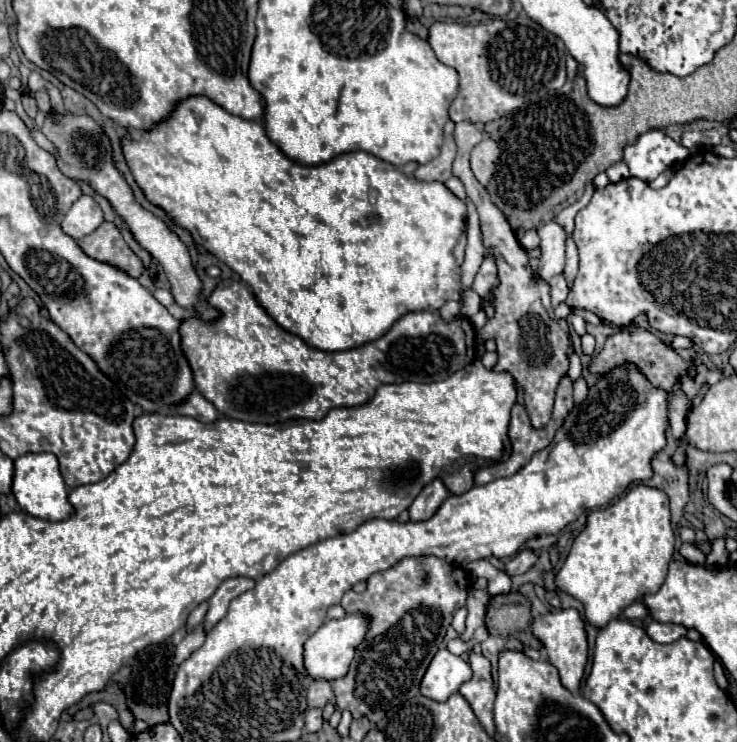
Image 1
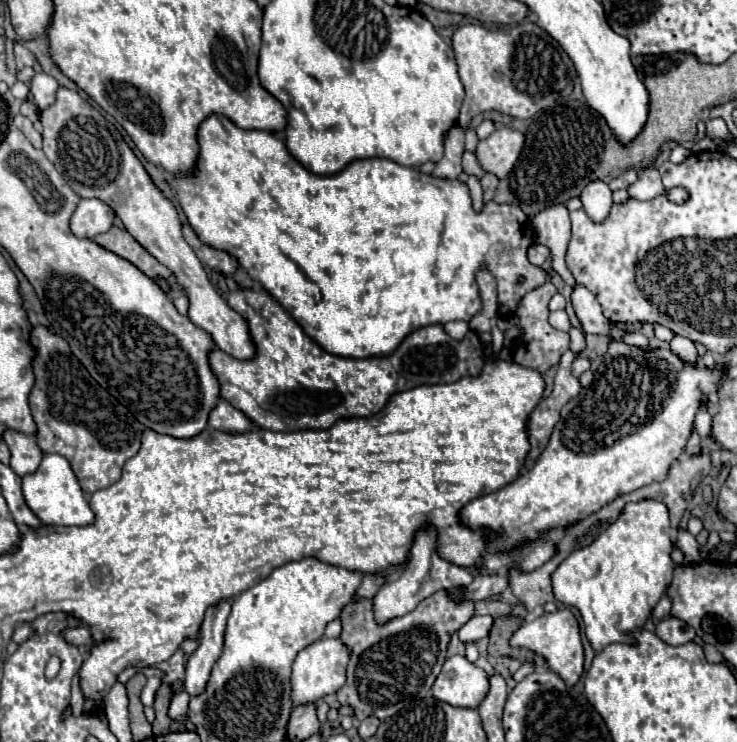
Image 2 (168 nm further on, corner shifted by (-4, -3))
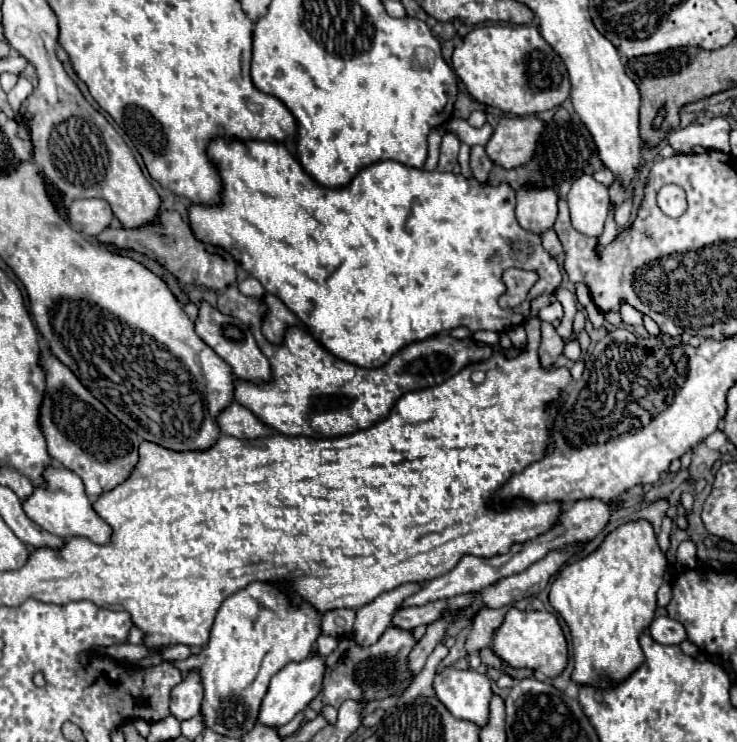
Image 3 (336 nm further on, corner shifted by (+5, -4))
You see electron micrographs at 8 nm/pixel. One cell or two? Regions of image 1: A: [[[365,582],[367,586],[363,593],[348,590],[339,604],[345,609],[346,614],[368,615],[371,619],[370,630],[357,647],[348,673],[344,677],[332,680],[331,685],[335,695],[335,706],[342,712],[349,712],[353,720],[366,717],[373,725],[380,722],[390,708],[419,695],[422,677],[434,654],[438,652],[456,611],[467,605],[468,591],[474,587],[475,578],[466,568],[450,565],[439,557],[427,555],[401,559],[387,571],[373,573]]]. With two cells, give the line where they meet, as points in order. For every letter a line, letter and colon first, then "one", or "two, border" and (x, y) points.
A: one

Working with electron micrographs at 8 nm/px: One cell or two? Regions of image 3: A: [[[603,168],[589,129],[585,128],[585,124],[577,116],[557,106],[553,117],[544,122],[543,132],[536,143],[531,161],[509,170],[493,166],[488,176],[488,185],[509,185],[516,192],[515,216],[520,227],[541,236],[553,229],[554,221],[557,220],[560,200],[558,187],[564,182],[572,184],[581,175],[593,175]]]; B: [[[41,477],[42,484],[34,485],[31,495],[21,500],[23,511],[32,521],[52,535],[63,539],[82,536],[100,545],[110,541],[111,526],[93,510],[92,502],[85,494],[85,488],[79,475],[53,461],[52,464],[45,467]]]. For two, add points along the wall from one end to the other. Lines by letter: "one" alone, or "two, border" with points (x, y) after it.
A: two, border (557, 190), (550, 187), (534, 187), (520, 188), (515, 191)
B: one

